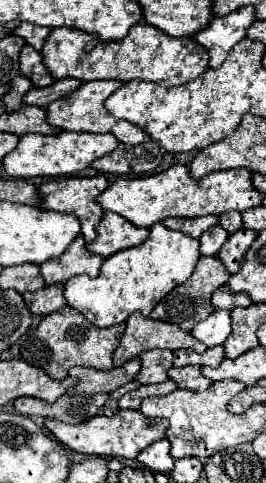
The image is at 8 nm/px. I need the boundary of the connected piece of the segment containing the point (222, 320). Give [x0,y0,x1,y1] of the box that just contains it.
[190,310,230,348]

